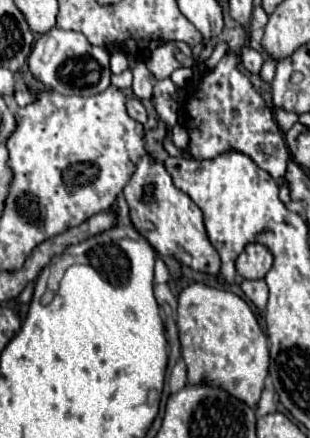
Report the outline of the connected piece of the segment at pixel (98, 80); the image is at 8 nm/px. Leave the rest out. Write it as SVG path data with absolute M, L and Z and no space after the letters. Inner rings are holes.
M51 28L47 34L39 36L27 62L33 78L41 82L45 88L55 90L59 94L95 96L111 86L109 52L89 44L89 40L81 32Z

